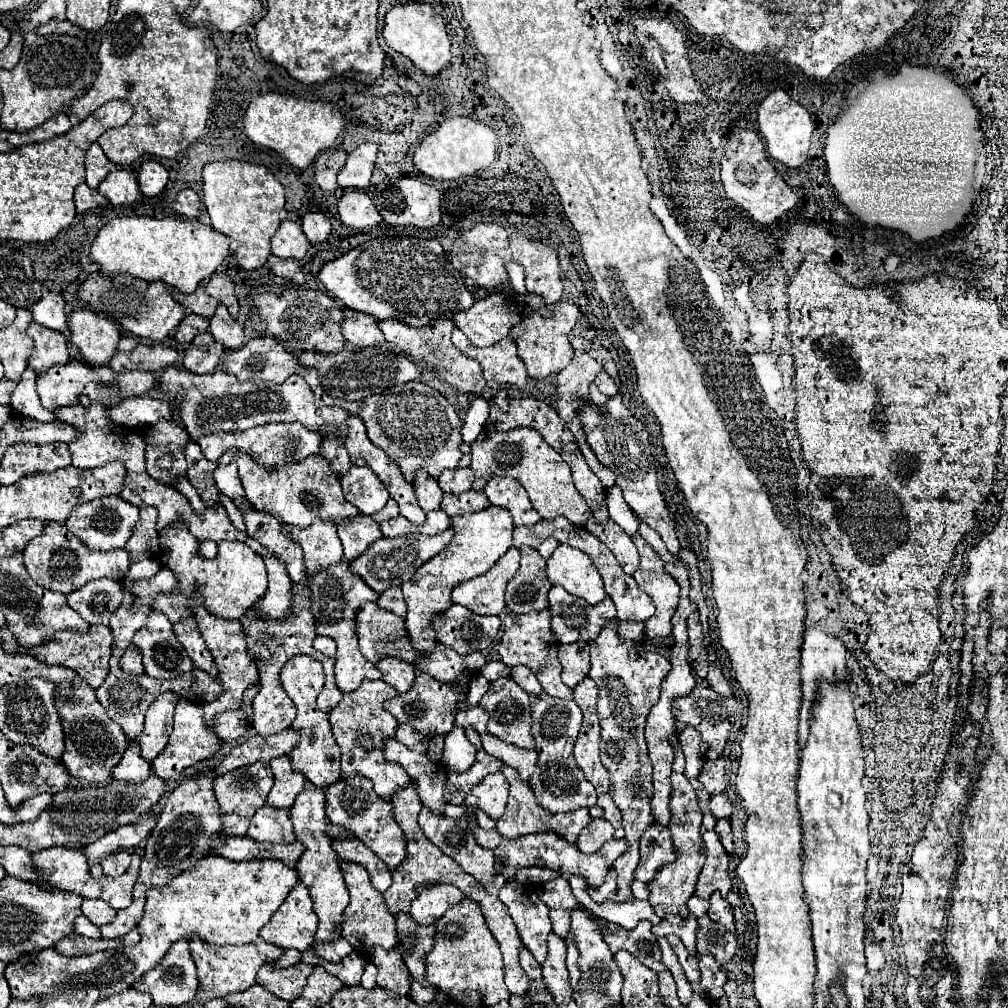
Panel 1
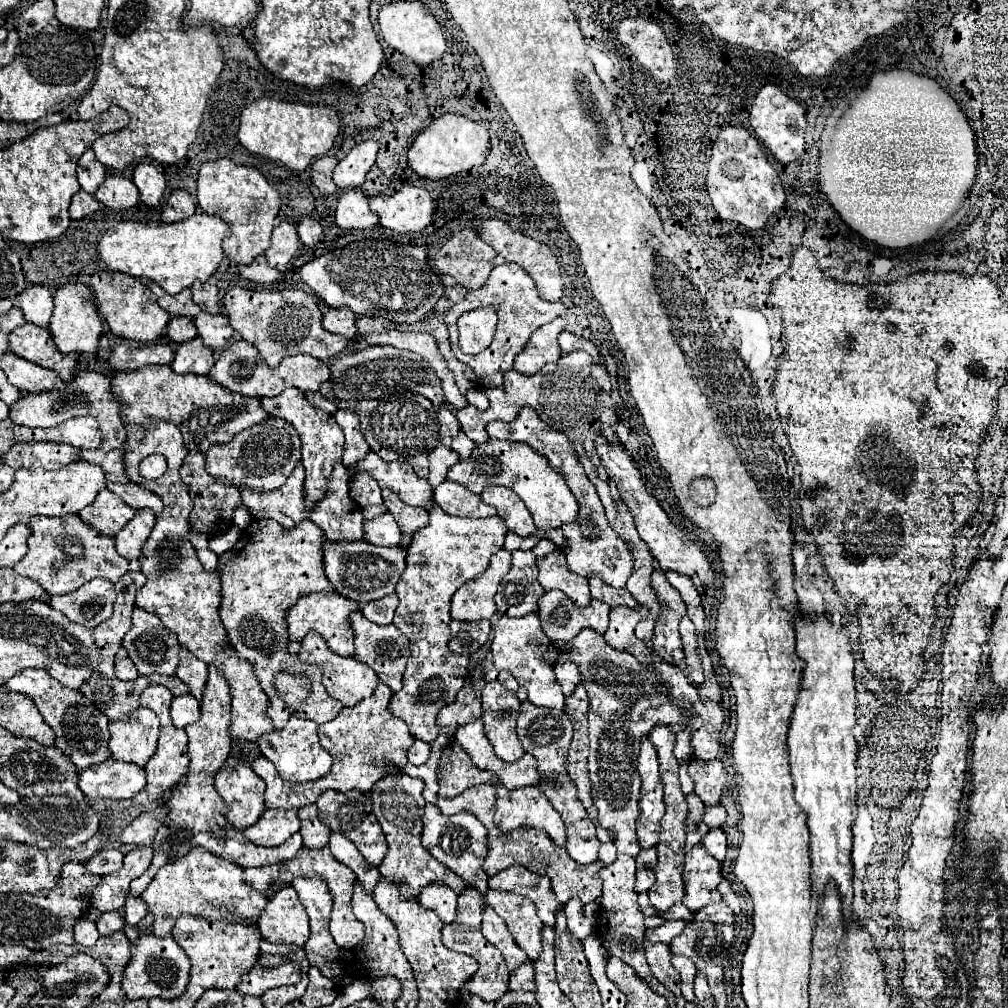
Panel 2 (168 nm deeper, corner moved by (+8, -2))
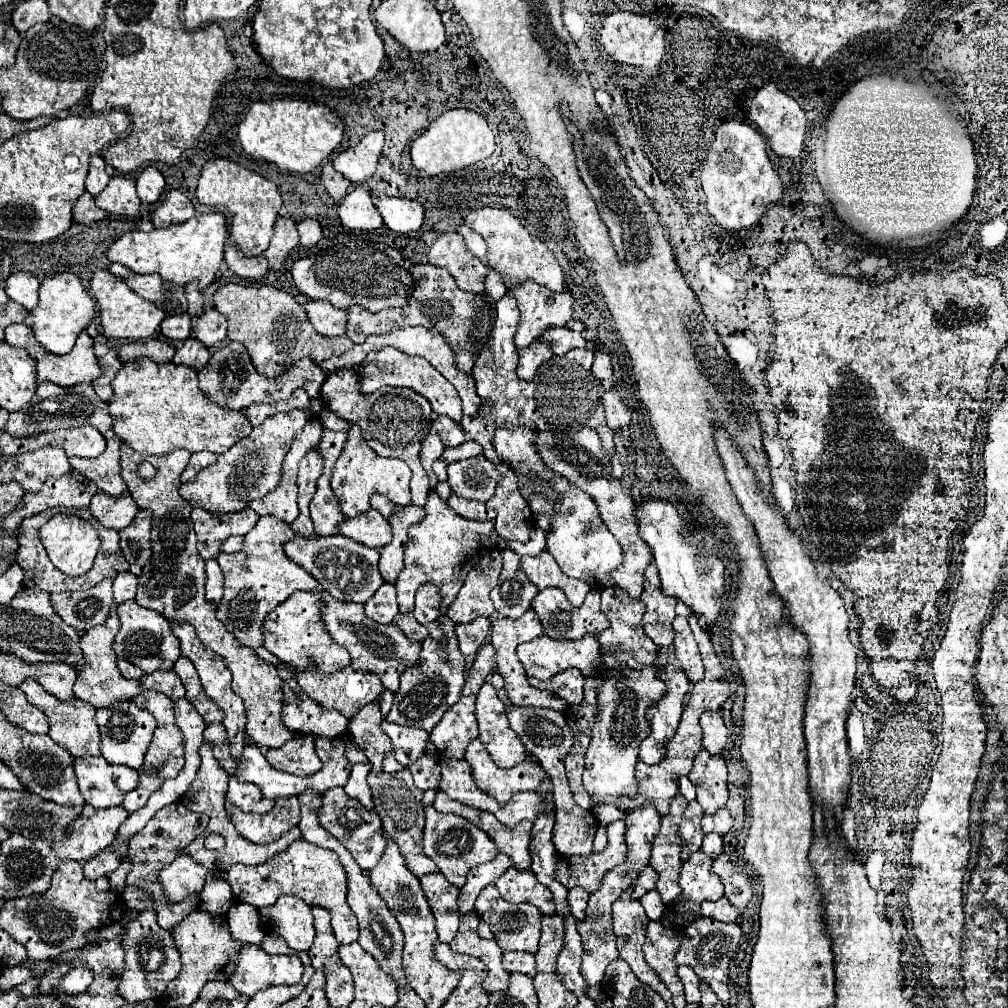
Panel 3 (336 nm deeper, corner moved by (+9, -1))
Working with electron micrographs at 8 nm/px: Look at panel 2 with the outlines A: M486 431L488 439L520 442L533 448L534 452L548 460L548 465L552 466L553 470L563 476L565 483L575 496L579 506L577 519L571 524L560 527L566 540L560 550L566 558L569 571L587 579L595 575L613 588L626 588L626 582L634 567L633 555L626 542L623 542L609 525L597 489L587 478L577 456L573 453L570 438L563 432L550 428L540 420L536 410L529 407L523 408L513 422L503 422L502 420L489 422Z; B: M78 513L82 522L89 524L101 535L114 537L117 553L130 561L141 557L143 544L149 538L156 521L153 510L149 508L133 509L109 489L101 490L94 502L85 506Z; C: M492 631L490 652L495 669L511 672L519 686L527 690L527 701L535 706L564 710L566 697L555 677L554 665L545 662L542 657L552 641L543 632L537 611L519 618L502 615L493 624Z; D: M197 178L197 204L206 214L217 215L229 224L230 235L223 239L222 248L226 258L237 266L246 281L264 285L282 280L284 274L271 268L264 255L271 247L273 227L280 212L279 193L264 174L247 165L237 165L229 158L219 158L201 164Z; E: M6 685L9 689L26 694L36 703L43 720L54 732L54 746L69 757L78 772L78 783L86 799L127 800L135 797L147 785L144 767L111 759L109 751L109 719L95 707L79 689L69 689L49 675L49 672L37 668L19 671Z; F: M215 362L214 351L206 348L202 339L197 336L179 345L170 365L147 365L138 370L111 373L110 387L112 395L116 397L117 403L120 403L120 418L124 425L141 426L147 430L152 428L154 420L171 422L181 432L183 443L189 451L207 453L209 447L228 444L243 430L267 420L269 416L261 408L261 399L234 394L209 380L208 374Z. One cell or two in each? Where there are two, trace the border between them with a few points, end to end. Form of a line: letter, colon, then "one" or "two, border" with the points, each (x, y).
A: one
B: two, border (136, 509), (134, 515), (114, 537)
C: one
D: two, border (263, 255), (258, 255), (250, 263), (239, 263), (237, 265)
E: two, border (110, 759), (89, 765), (78, 773)
F: two, border (170, 365), (176, 373), (189, 372), (207, 375)

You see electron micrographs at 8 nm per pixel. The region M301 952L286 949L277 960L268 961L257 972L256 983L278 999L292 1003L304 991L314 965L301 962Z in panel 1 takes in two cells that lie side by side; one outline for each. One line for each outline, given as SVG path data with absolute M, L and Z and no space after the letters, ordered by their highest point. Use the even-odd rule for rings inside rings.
M286 949L283 956L280 956L277 960L268 961L268 965L273 969L289 968L300 962L301 957L299 950Z
M297 962L289 968L273 969L268 963L257 972L256 983L272 992L278 999L292 1003L304 991L314 965Z

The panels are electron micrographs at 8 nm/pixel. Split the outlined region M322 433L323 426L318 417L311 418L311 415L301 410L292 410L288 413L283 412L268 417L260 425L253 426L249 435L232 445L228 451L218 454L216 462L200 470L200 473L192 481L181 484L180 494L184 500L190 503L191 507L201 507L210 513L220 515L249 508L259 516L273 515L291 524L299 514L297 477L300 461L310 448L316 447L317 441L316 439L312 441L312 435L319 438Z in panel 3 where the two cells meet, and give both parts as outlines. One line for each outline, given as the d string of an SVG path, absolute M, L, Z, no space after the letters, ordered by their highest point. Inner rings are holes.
M301 410L268 417L260 425L253 426L249 435L228 451L218 454L216 462L200 470L192 481L181 484L180 494L191 507L201 507L218 515L246 510L249 501L265 497L278 488L288 450L310 419L311 415Z
M314 416L305 425L304 430L292 442L290 450L282 464L282 477L278 488L261 497L249 501L248 508L254 510L259 516L273 515L280 520L291 524L299 514L297 505L297 477L298 467L306 452L316 447L316 439L312 441L312 435L316 438L322 436L323 426L318 417Z

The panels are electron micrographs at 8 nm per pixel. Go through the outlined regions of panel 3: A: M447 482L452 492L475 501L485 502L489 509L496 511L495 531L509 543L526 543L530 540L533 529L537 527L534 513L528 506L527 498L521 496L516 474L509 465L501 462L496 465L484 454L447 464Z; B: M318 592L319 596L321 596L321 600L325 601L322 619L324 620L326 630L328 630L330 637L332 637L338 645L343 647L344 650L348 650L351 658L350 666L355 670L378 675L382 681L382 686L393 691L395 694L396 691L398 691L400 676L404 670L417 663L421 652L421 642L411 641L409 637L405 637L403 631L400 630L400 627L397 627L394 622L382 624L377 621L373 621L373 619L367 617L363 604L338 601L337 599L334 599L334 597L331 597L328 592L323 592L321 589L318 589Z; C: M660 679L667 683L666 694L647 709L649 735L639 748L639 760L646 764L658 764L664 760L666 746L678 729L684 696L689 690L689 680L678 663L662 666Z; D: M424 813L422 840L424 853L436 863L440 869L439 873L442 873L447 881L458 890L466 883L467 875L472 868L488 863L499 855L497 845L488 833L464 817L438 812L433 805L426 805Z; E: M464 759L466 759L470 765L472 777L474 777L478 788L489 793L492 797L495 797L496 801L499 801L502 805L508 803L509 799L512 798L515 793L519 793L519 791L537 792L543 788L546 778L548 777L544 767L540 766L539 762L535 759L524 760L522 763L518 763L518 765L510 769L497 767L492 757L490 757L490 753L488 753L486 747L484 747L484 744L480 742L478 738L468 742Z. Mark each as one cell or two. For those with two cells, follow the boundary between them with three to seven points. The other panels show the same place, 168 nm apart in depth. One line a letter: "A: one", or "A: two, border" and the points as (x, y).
A: two, border (498, 468), (500, 473), (498, 483), (493, 494), (485, 502)
B: one
C: one
D: one
E: one

